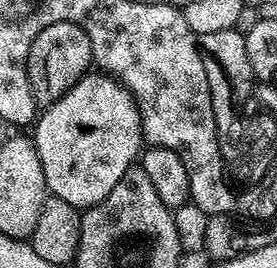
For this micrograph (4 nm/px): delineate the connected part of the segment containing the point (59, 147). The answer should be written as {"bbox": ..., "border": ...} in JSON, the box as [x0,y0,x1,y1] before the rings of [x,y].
{"bbox":[31,74,143,210],"border":[[[86,74],[79,82],[75,82],[75,86],[71,86],[71,90],[67,90],[67,94],[63,94],[63,98],[59,98],[51,105],[44,109],[45,112],[37,120],[37,129],[31,132],[33,145],[37,148],[39,154],[39,162],[43,162],[43,178],[45,179],[46,189],[52,195],[63,198],[63,202],[67,202],[71,206],[75,206],[79,210],[84,210],[95,206],[99,202],[103,202],[103,198],[107,198],[107,194],[111,194],[115,182],[119,182],[119,178],[123,178],[123,174],[129,168],[134,167],[135,161],[138,159],[139,153],[143,148],[143,137],[141,135],[141,119],[139,112],[133,102],[133,96],[117,80],[108,74]]]}

